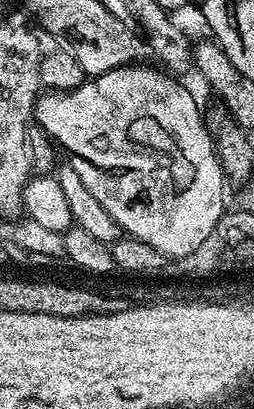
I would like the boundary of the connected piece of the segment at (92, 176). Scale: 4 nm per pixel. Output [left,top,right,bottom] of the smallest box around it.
[34,64,226,260]

